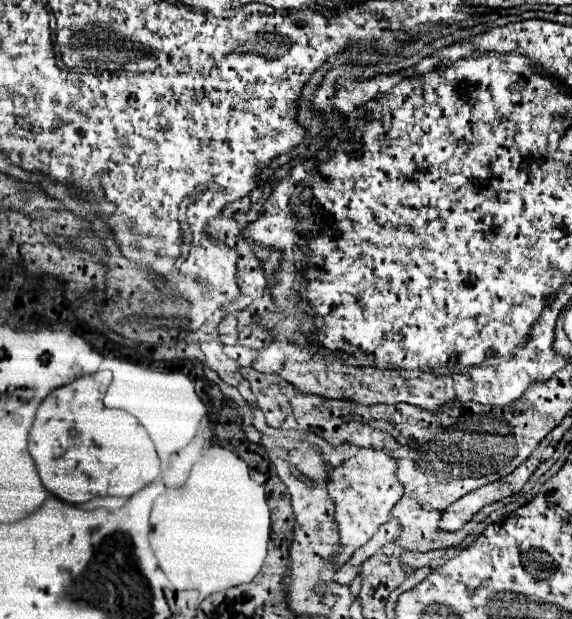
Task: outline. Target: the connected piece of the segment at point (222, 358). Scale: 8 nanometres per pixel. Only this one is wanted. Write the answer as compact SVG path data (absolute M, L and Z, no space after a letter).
M210 340L210 342L204 342L200 344L200 350L204 352L206 356L206 364L230 386L236 386L240 390L240 394L244 396L244 400L254 406L254 396L250 392L250 384L246 384L246 380L242 378L242 374L238 372L238 364L228 358L224 352L222 352L222 344L218 340Z

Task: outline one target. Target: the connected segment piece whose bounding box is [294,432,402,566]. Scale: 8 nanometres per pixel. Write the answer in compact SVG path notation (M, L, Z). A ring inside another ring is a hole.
M294 432L294 438L298 440L308 440L314 442L316 450L324 458L326 464L338 464L330 466L330 480L328 480L328 496L334 500L336 512L334 520L338 526L338 536L340 536L340 550L334 552L336 566L342 566L350 560L356 548L366 544L374 532L388 522L392 506L402 498L402 486L398 484L394 472L396 472L396 460L386 454L378 452L372 448L354 448L350 444L344 444L342 448L332 448L326 440L314 436L314 434L300 434Z

